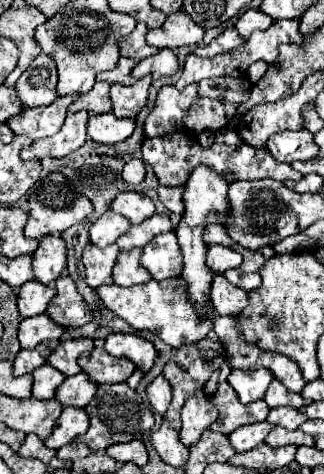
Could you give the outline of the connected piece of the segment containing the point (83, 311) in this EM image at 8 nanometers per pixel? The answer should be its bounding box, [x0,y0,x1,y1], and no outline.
[46,276,94,328]

